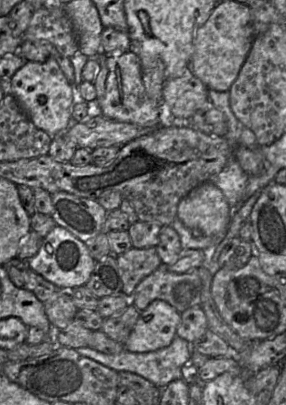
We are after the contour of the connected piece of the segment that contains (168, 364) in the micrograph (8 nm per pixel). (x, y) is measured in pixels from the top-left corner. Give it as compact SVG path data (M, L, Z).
M177 336L167 347L150 352L138 353L123 349L118 354L107 355L88 346L76 350L81 356L90 358L117 372L125 371L140 375L152 382L159 389L163 389L172 381L189 379L189 363L192 354L192 344Z

